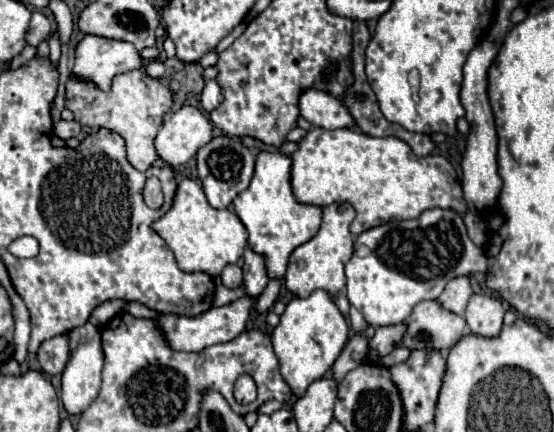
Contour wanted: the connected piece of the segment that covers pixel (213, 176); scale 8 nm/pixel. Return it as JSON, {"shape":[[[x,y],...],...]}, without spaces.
{"shape":[[[217,136],[197,150],[197,174],[203,184],[205,196],[213,208],[227,208],[233,198],[249,186],[249,180],[253,178],[253,166],[255,156],[241,144],[239,138]]]}

